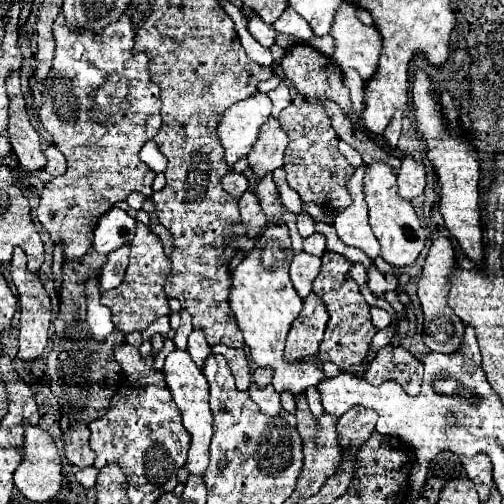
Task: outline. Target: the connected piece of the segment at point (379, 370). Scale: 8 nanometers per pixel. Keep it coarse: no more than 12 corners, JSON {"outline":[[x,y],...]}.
{"outline":[[382,347],[364,379],[394,379],[408,395],[422,385],[422,363],[404,347]]}

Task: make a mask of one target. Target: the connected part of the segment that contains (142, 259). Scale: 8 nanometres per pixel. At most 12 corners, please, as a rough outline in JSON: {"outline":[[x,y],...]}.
{"outline":[[138,223],[120,287],[102,293],[112,323],[144,331],[162,315],[172,269],[160,237]]}

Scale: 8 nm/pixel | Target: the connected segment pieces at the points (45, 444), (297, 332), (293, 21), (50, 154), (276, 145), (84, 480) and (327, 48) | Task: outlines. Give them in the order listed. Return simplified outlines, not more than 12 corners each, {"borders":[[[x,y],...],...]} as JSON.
{"borders":[[[24,423],[14,485],[44,503],[62,489],[62,461],[46,431]],[[310,293],[288,333],[284,359],[314,357],[328,313]],[[292,7],[274,23],[278,33],[306,43],[312,29]],[[56,145],[44,151],[46,169],[52,177],[66,171],[66,159]],[[278,119],[260,127],[248,153],[256,179],[282,167],[288,135]],[[78,469],[78,483],[86,489],[94,487],[98,469]],[[316,37],[308,41],[314,49],[328,57],[334,51],[332,37]]]}

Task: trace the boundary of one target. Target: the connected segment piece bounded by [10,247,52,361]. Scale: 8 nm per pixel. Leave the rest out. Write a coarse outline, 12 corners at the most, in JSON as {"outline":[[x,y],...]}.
{"outline":[[14,249],[10,277],[18,289],[20,351],[34,361],[48,345],[52,305],[38,275]]}

